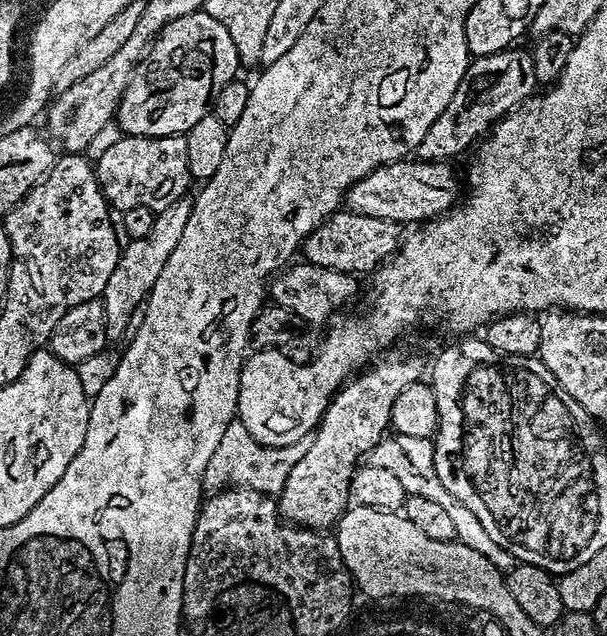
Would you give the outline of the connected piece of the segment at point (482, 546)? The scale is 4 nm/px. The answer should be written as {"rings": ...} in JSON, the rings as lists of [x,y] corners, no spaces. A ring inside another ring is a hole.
{"rings":[[[387,433],[374,445],[367,459],[369,463],[379,465],[379,469],[388,469],[395,473],[395,477],[399,477],[400,483],[403,484],[406,495],[428,497],[429,500],[438,503],[451,516],[460,543],[475,549],[475,553],[483,553],[483,557],[487,557],[487,561],[491,561],[498,569],[509,569],[514,566],[513,555],[507,553],[503,545],[495,545],[494,539],[487,534],[487,529],[479,525],[479,517],[475,517],[475,513],[471,513],[471,509],[467,509],[467,505],[461,504],[456,497],[451,497],[450,491],[443,486],[443,481],[439,481],[439,473],[435,473],[432,439]]]}

